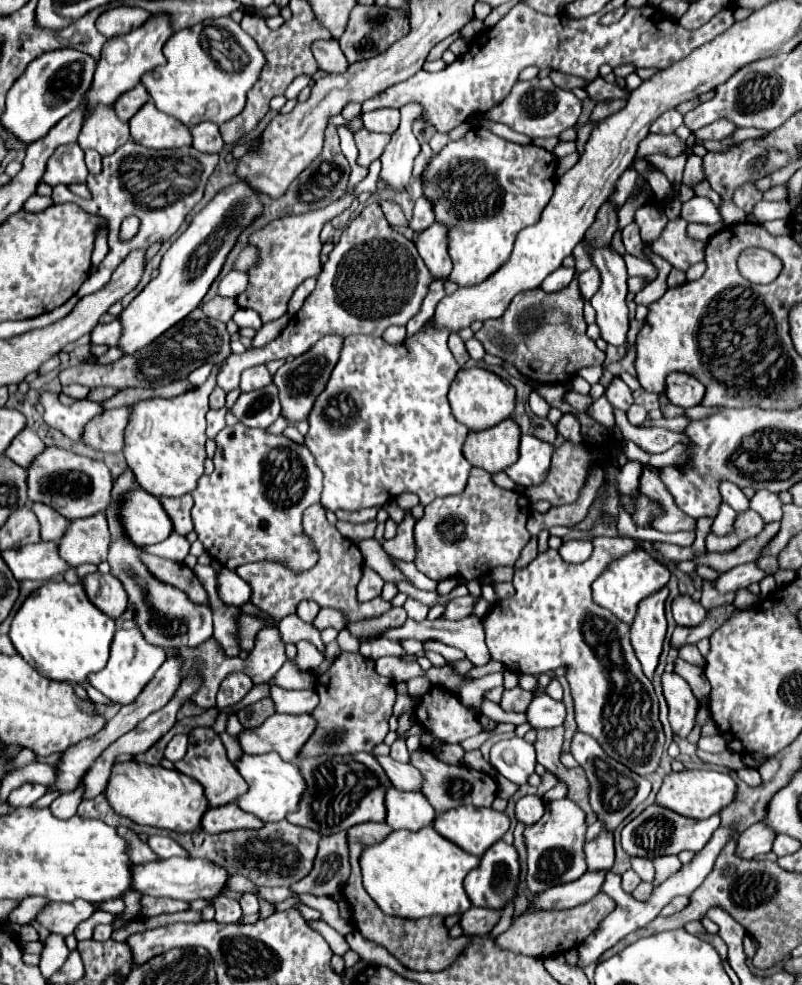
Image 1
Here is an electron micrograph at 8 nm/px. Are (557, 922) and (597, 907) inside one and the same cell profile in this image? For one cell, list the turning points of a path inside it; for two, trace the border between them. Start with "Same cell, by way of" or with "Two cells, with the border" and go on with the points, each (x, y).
Same cell, by way of (559, 925)

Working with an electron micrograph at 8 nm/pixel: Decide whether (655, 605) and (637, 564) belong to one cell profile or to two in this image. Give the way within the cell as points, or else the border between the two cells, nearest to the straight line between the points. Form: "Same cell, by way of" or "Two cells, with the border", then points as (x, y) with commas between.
Two cells, with the border (630, 626), (638, 613), (639, 603), (644, 598), (650, 597), (652, 594), (657, 593), (657, 591), (664, 589), (664, 586), (667, 586)

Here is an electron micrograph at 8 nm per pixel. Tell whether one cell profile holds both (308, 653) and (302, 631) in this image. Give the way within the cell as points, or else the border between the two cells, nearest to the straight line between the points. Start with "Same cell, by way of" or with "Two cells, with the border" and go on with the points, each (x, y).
Two cells, with the border (297, 645), (299, 641), (309, 641), (310, 643), (313, 643), (317, 647), (317, 649), (321, 651), (321, 653), (324, 654)

